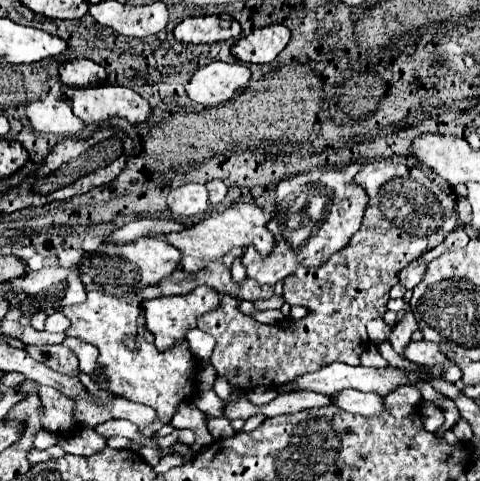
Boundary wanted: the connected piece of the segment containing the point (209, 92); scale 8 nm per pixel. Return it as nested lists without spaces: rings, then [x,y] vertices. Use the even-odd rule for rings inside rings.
[[[212,62],[192,76],[192,80],[186,84],[186,92],[202,106],[218,106],[228,102],[238,90],[244,90],[250,76],[252,72],[246,64]]]

